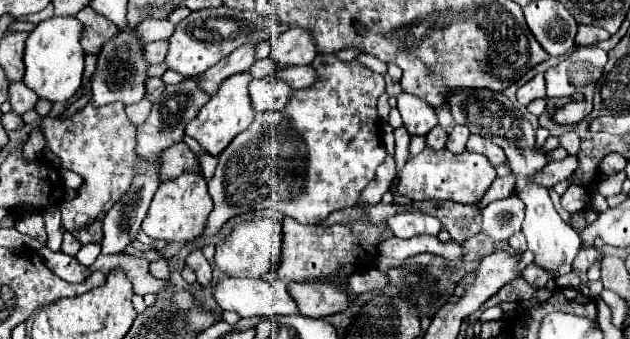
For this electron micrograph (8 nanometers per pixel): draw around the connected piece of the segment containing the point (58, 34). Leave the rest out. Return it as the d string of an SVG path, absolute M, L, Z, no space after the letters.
M54 16L50 20L40 22L26 40L24 50L24 84L30 86L38 94L38 98L46 98L50 102L66 102L72 98L82 84L84 70L84 50L80 46L82 24L74 16Z

